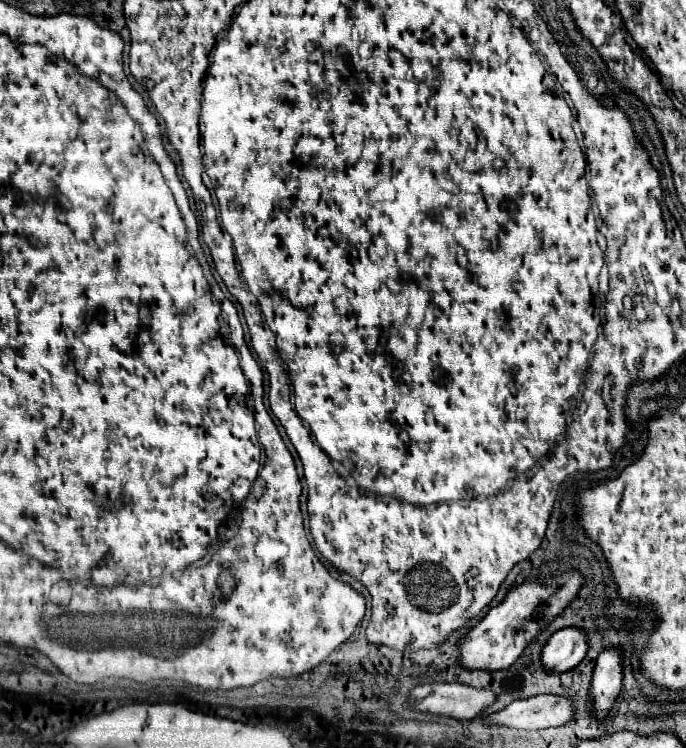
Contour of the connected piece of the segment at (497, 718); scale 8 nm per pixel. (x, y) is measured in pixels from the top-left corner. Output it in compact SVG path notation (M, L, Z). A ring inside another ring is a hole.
M541 694L527 700L511 702L505 710L495 712L487 718L487 722L523 730L565 726L573 720L575 720L575 702L571 698L555 694Z

